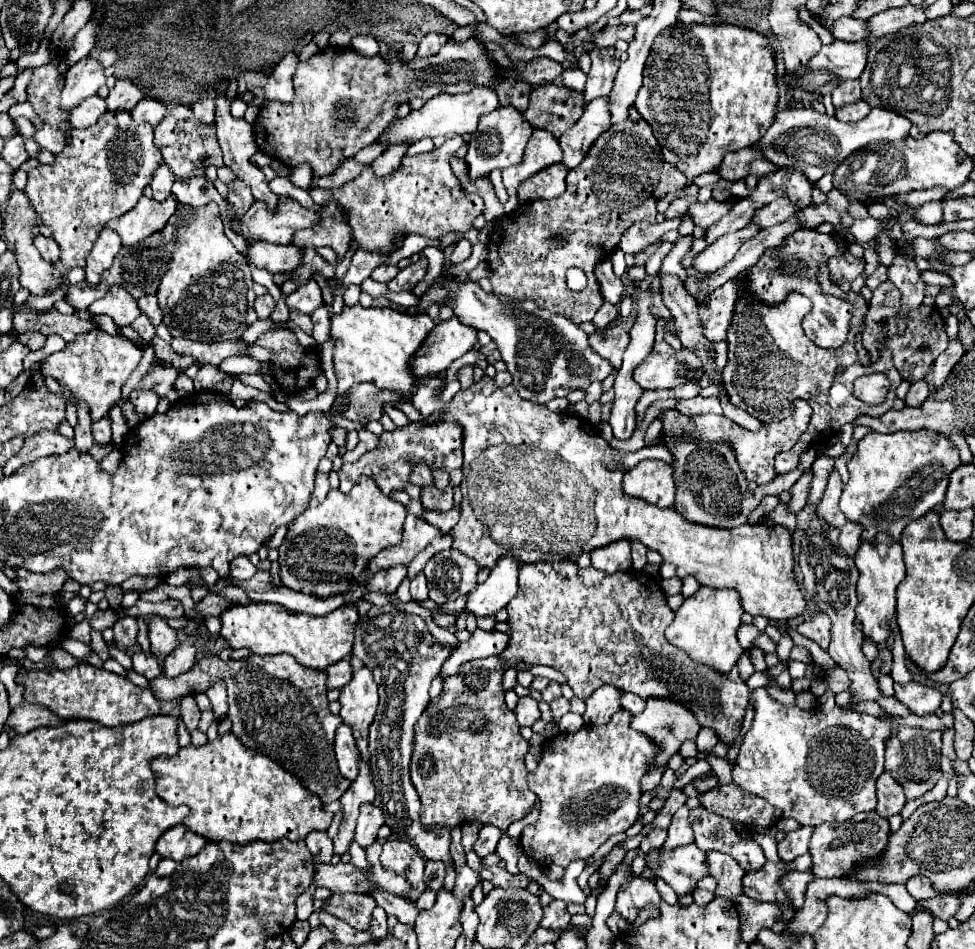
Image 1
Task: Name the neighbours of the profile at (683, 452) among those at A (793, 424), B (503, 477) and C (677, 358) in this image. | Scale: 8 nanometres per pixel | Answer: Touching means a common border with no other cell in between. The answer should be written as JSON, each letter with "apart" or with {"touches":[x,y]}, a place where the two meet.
{"A":{"touches":[724,444]},"B":{"touches":[705,525]},"C":"apart"}

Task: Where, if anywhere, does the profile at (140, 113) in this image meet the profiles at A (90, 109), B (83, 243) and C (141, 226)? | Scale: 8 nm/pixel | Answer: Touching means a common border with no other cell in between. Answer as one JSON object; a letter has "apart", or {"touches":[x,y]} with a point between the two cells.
{"A":"apart","B":{"touches":[138,121]},"C":"apart"}

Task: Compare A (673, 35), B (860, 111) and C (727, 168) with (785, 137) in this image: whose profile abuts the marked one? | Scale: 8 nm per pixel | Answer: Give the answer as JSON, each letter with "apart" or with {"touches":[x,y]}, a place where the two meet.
{"A":{"touches":[765,130]},"B":{"touches":[852,121]},"C":{"touches":[757,151]}}

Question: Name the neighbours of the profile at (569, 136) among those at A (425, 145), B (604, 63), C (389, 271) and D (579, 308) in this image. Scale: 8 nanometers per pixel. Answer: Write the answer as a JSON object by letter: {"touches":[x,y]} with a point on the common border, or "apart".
{"A":"apart","B":{"touches":[596,98]},"C":"apart","D":{"touches":[590,149]}}

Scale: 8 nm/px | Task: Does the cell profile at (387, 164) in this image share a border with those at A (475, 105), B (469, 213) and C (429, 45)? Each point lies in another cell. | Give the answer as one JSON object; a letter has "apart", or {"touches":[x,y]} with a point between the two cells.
{"A":{"touches":[399,143]},"B":{"touches":[388,173]},"C":"apart"}

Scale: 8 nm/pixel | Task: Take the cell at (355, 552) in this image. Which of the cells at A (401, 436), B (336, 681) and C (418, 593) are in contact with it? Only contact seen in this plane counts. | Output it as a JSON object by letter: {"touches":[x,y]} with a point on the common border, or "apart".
{"A":{"touches":[371,479]},"B":"apart","C":"apart"}

